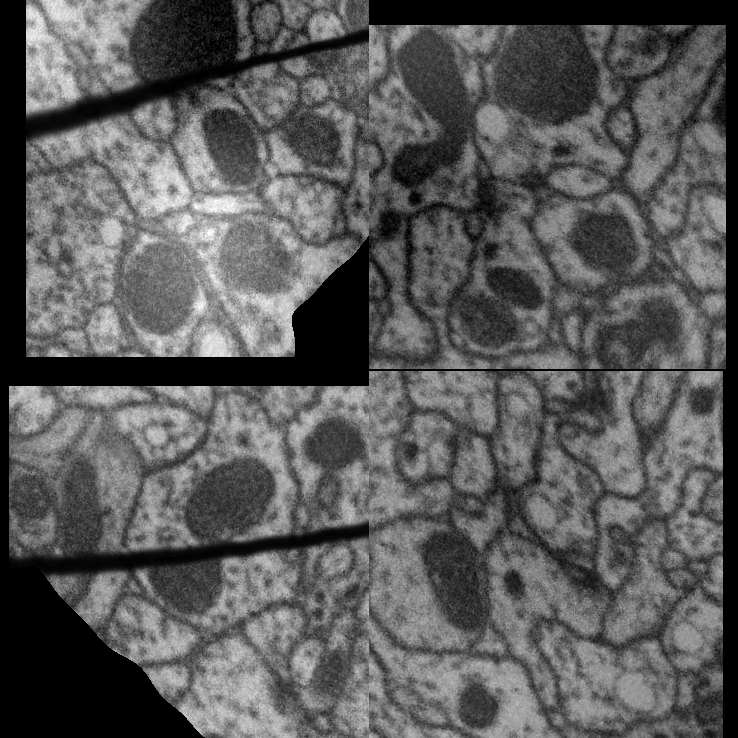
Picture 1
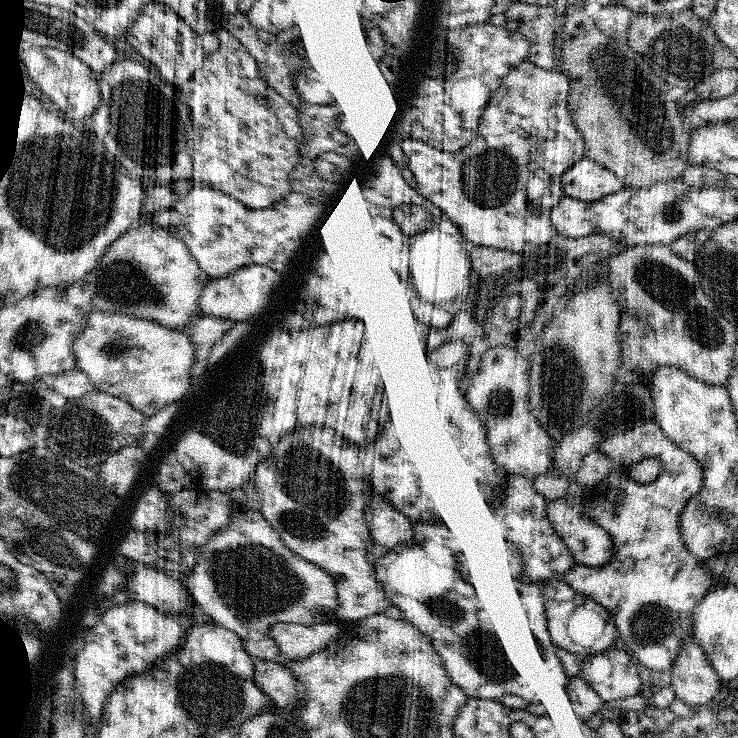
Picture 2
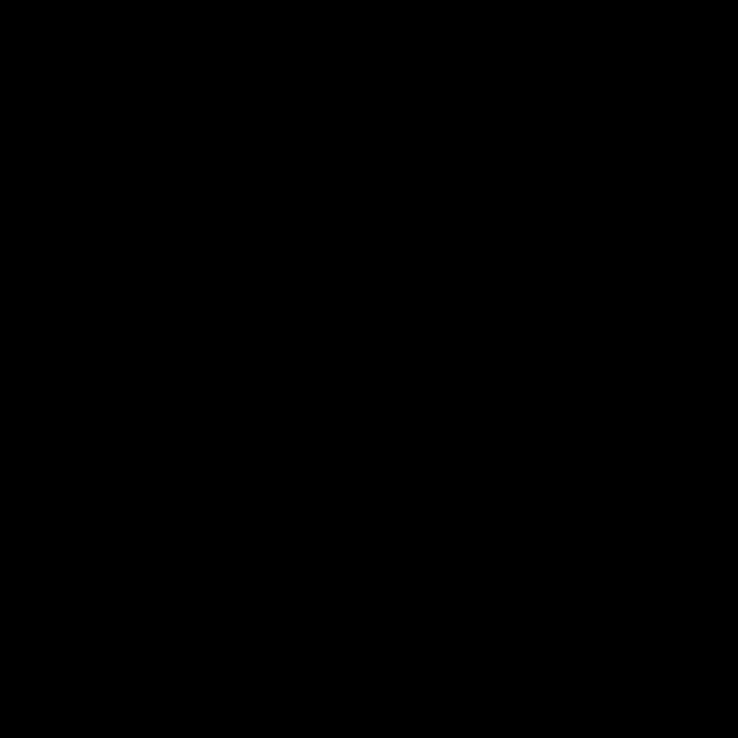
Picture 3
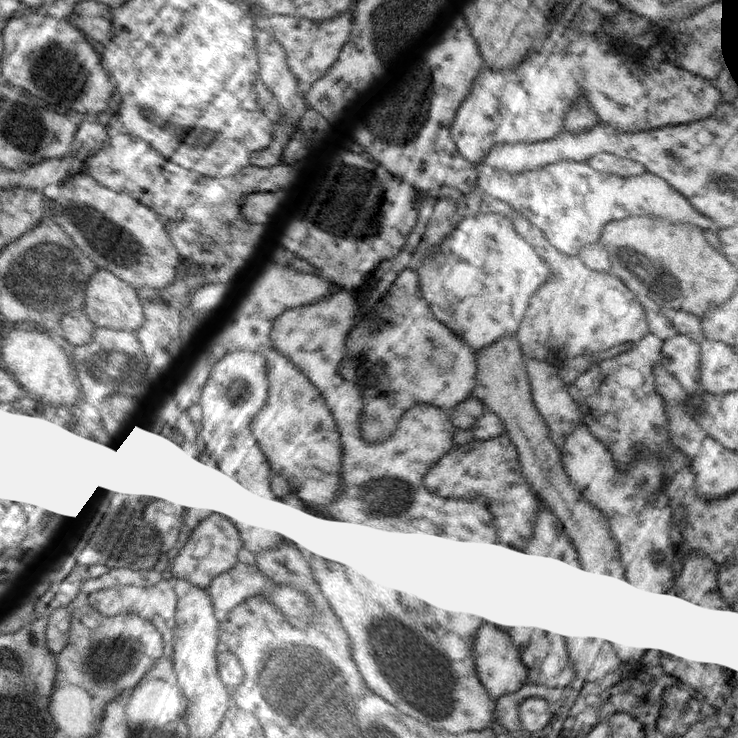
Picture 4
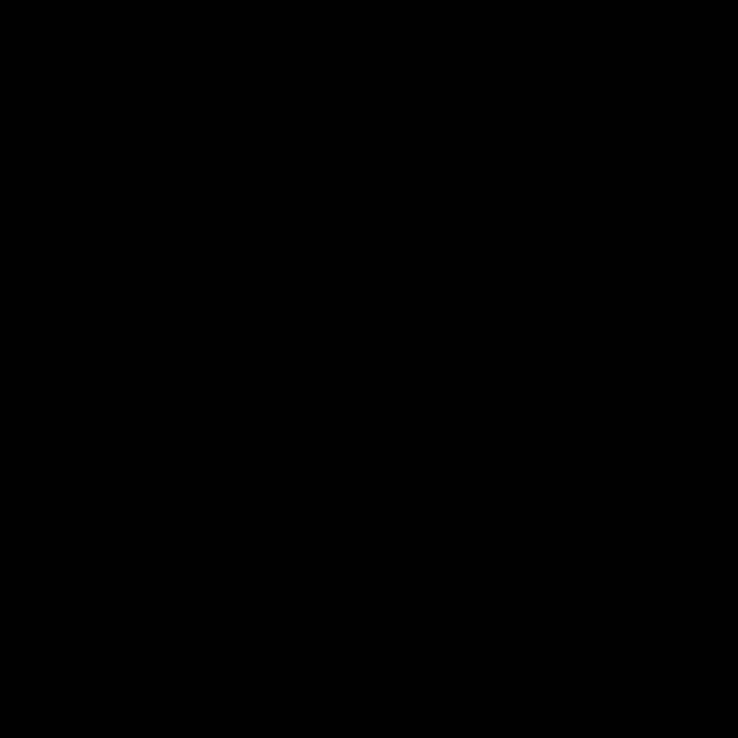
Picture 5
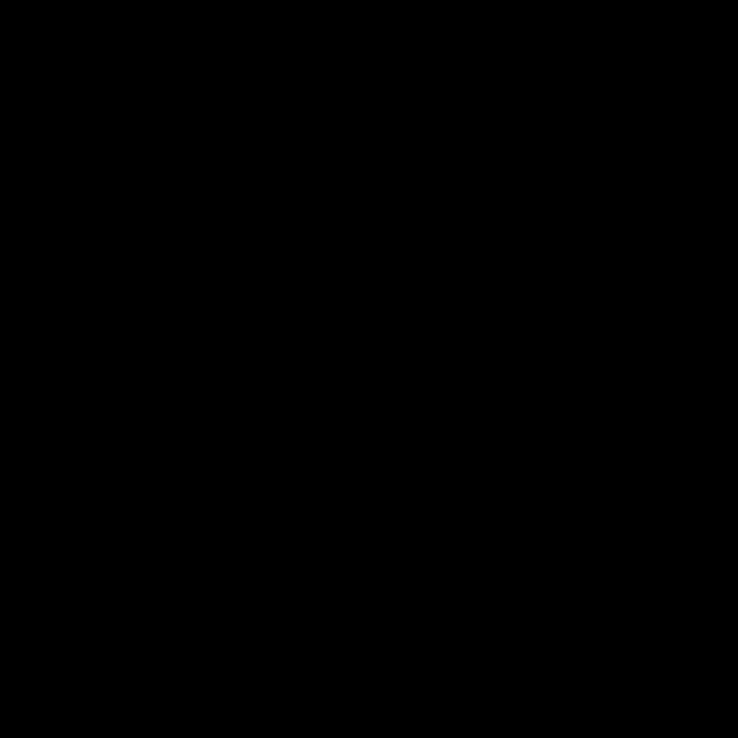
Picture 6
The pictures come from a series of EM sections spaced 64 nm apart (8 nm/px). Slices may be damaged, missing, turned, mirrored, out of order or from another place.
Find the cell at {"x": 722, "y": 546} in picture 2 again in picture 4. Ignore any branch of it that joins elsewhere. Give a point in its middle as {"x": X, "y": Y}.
{"x": 621, "y": 402}

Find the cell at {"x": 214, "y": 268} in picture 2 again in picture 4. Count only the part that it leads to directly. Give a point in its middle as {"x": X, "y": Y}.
{"x": 197, "y": 207}

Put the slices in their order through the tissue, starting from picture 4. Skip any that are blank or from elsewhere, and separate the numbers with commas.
4, 1, 2

